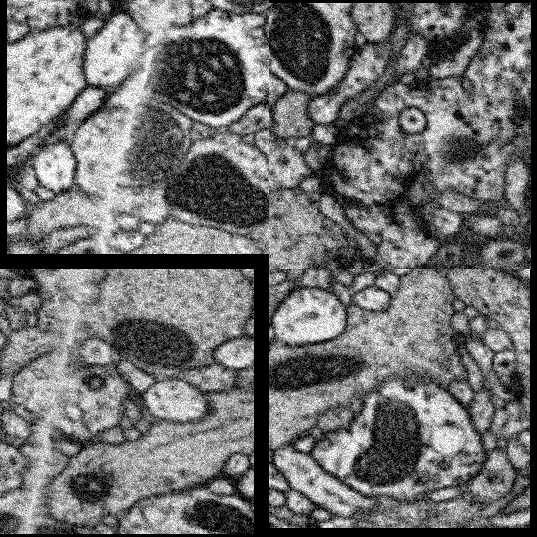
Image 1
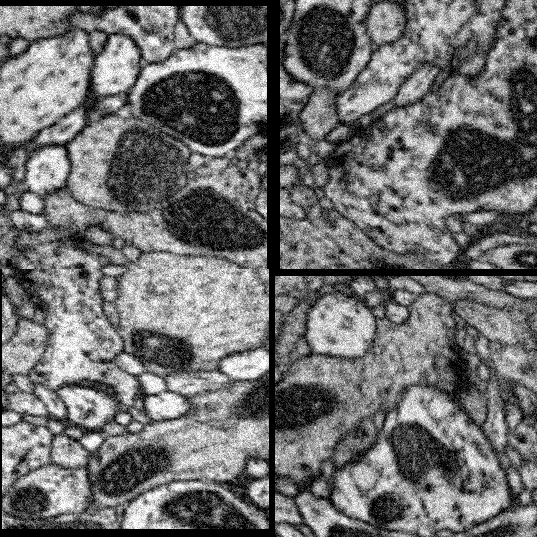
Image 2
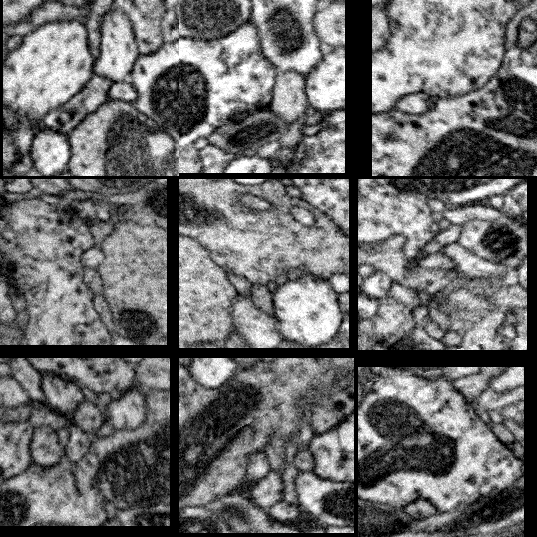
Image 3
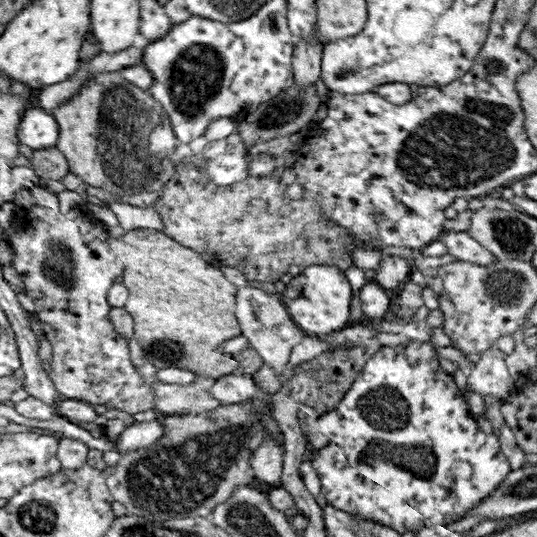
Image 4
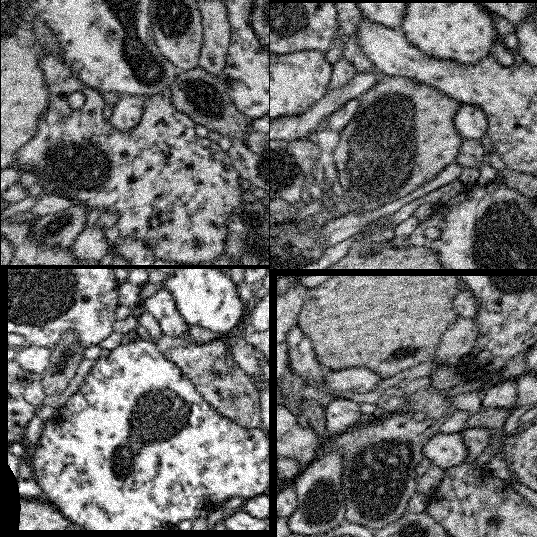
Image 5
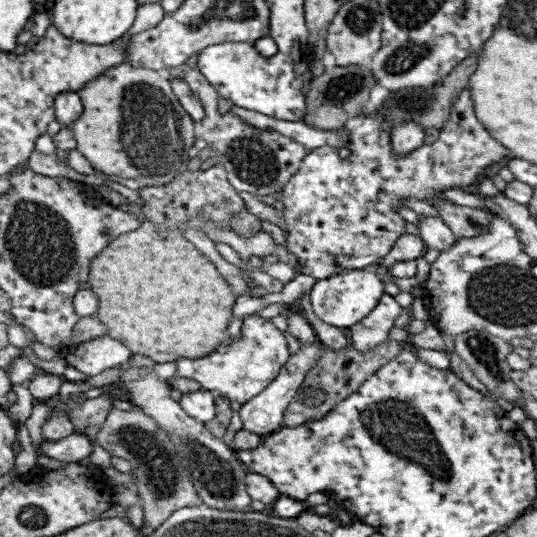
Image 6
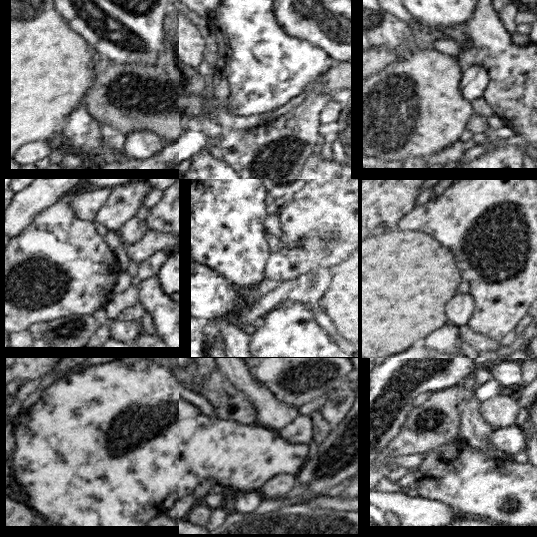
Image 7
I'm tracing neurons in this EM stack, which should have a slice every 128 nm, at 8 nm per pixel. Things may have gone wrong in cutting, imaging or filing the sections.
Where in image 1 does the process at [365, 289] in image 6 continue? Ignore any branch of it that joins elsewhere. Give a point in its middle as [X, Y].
[307, 316]

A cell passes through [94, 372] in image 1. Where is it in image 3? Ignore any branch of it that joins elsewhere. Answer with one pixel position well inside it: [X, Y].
[60, 395]

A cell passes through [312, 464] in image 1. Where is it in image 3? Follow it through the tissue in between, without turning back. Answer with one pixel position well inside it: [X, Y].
[339, 504]

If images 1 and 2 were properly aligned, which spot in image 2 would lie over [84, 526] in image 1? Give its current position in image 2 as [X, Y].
[102, 520]

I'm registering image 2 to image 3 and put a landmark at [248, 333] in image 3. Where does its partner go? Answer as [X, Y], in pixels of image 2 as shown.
[288, 352]

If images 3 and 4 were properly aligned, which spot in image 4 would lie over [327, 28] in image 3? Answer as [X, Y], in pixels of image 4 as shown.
[334, 15]

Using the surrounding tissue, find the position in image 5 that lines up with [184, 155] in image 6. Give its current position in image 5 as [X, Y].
[347, 175]

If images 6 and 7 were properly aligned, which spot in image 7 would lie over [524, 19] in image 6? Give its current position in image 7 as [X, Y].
[22, 8]

